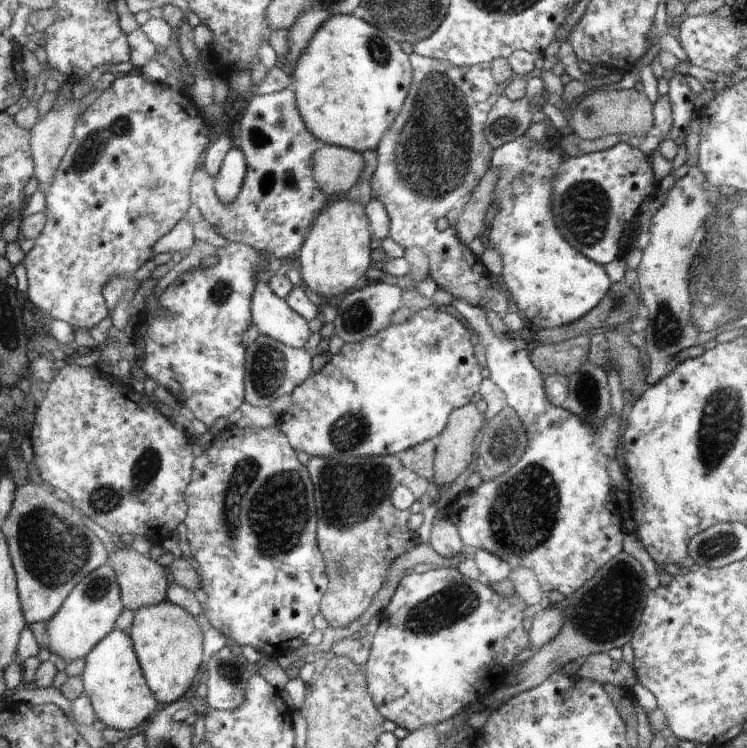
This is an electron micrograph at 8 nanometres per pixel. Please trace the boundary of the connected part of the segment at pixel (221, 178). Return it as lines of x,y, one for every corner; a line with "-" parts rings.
234,146
226,153
220,170
214,176
216,196
225,205
232,204
242,192
246,175
245,153

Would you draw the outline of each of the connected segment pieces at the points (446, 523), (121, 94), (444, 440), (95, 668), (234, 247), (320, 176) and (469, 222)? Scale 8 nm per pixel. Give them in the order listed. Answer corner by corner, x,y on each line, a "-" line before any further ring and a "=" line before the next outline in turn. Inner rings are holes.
443,515
436,516
431,528
430,546
444,558
460,558
463,545
456,525
=
139,71
120,76
109,88
95,95
92,105
78,119
74,142
61,162
54,184
46,192
47,225
42,236
36,239
34,248
27,254
24,262
31,284
28,300
32,300
38,308
42,308
44,316
68,321
75,331
80,327
88,327
92,330
108,316
108,304
104,304
104,288
108,286
109,280
126,272
134,273
134,270
138,270
143,265
142,262
150,260
152,246
164,235
168,235
184,218
184,212
190,208
191,192
188,192
188,188
192,188
190,178
193,178
194,171
196,171
200,154
210,144
208,134
210,130
206,128
202,116
198,114
198,107
194,106
194,102
190,100
190,95
176,91
164,83
148,82
=
474,404
452,412
450,420
437,440
434,460
434,482
440,486
454,482
472,462
476,450
474,438
480,432
484,418
=
114,629
112,634
106,635
92,654
88,655
82,676
86,693
90,695
97,709
102,727
116,730
141,729
151,717
162,712
162,701
157,699
147,685
130,632
=
230,243
223,247
218,247
215,254
218,256
218,263
208,268
196,268
190,272
184,272
177,276
177,278
164,290
164,292
156,298
154,293
149,297
149,308
144,312
144,317
139,317
141,320
147,319
148,330
146,334
146,345
144,352
144,367
143,370
148,378
154,380
157,386
164,386
177,398
180,405
186,406
188,410
192,410
195,418
204,422
209,429
217,418
222,416
232,415
242,403
245,402
245,347
244,336
253,324
253,309
252,302
255,294
256,274
260,272
260,268
266,266
266,260
260,256
257,248
244,243
-
166,310
167,316
158,315
158,311
=
323,143
315,153
314,176
323,191
333,197
342,196
362,178
363,154
347,148
=
489,168
484,178
472,192
472,198
461,212
457,222
457,235
467,245
484,230
484,218
495,196
496,181
499,177
499,168

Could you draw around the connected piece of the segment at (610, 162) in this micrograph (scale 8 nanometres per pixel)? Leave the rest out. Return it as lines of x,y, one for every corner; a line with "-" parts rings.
626,139
608,150
570,157
553,179
551,207
558,232
584,256
598,264
608,264
618,258
638,236
638,218
644,212
644,202
656,194
656,173
648,156
638,148
628,146

